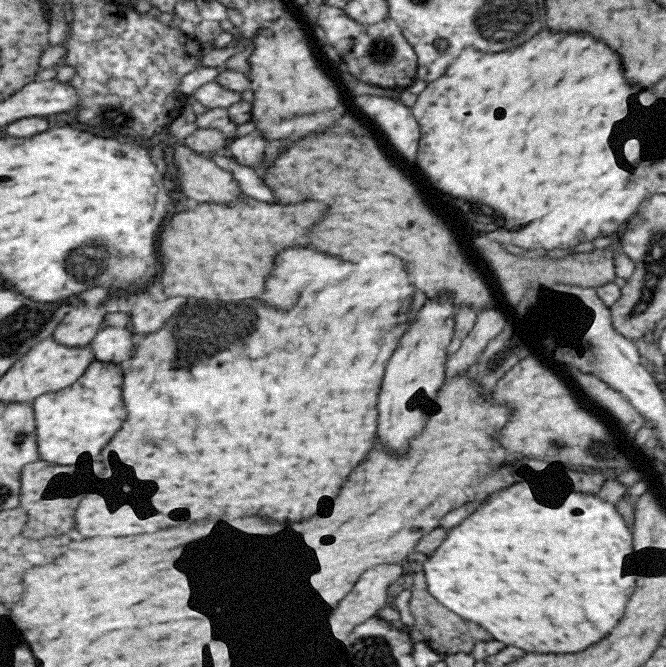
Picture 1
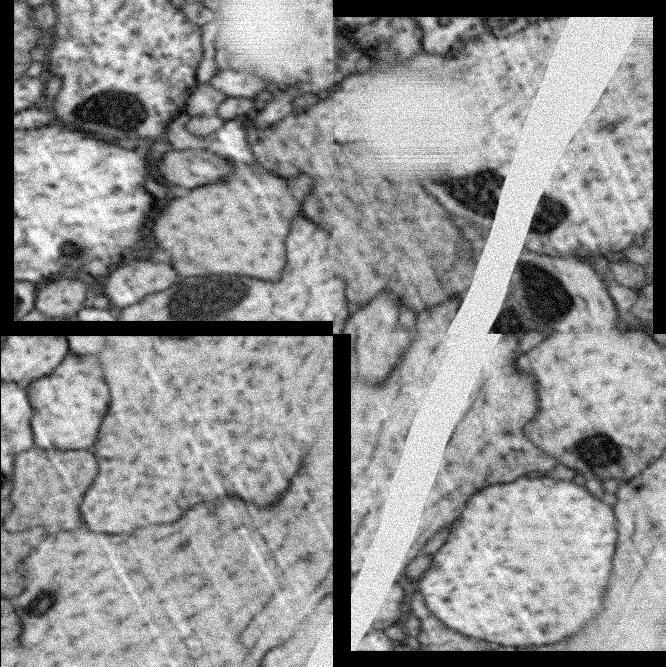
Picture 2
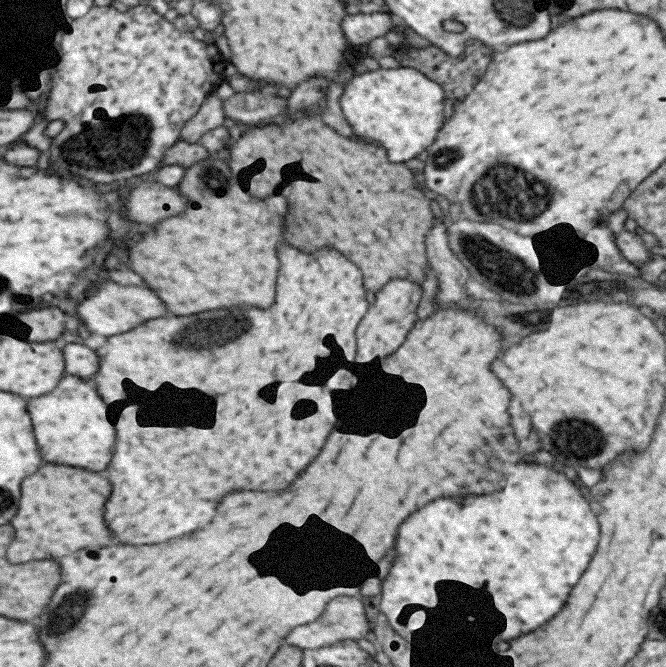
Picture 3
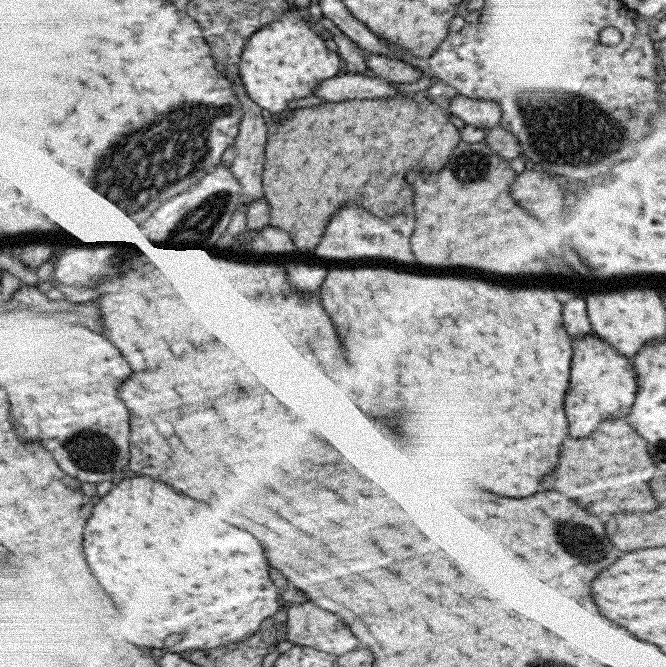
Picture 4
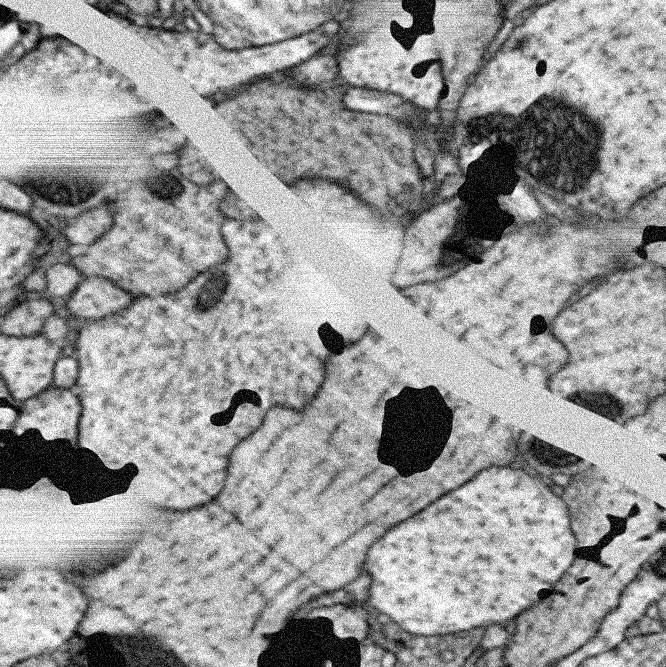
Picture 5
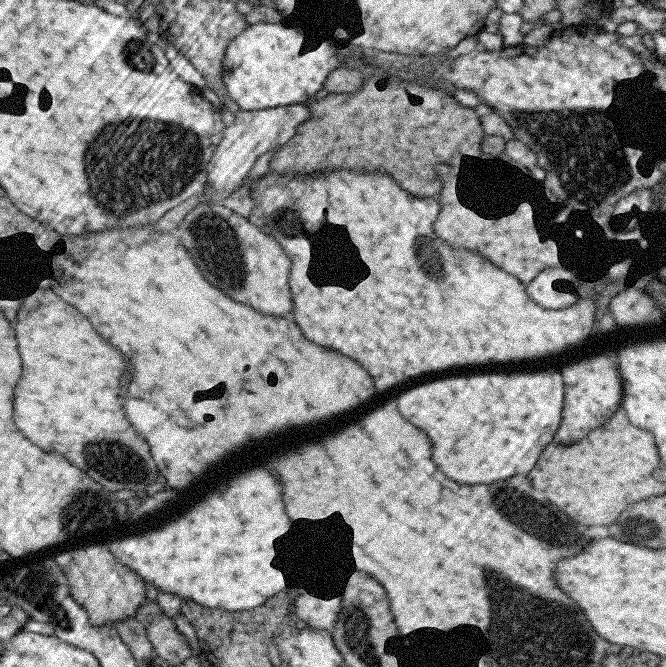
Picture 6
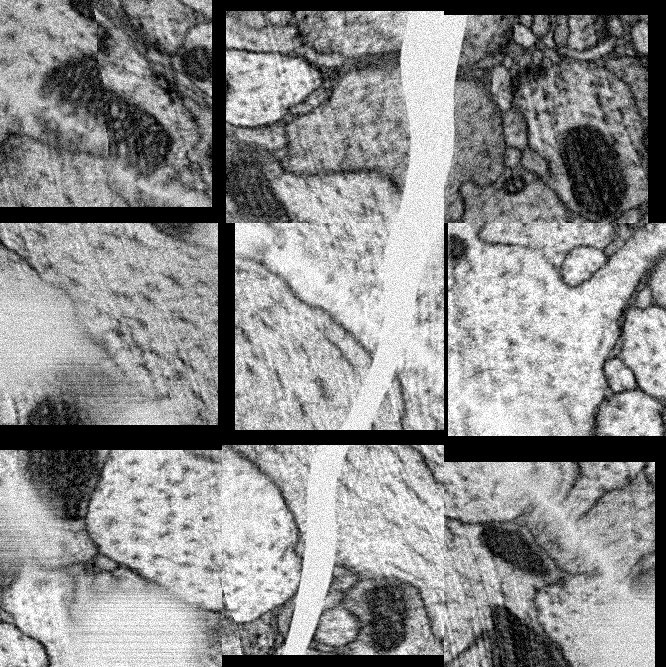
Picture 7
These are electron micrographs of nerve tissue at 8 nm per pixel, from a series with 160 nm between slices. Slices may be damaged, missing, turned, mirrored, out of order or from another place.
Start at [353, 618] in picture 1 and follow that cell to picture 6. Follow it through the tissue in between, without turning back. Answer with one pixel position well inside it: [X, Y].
[320, 609]

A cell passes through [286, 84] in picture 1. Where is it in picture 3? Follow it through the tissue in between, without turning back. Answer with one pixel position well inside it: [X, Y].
[275, 19]

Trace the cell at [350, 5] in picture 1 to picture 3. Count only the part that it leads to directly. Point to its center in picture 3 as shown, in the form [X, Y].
[358, 29]

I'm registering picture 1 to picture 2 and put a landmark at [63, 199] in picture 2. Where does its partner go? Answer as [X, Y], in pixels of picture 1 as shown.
[69, 210]

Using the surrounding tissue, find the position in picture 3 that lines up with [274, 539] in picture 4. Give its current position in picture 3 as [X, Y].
[367, 532]

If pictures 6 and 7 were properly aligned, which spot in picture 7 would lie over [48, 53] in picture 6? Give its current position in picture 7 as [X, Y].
[8, 3]

